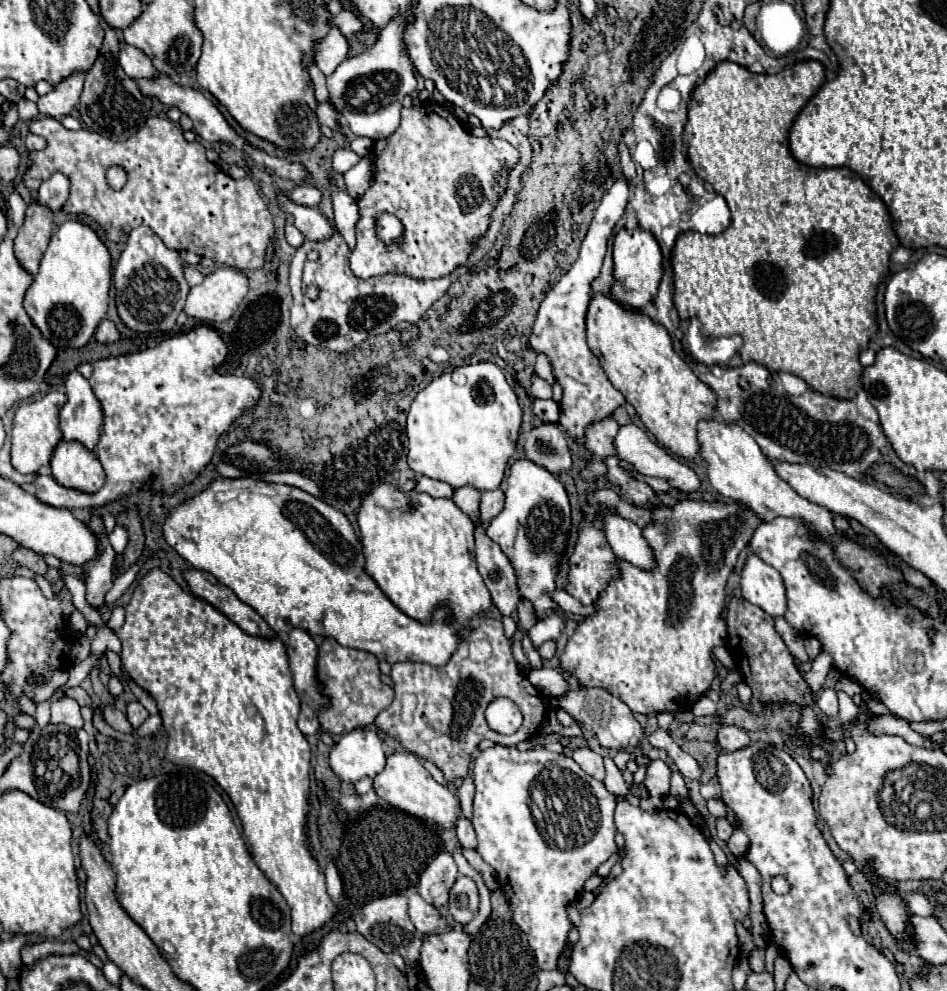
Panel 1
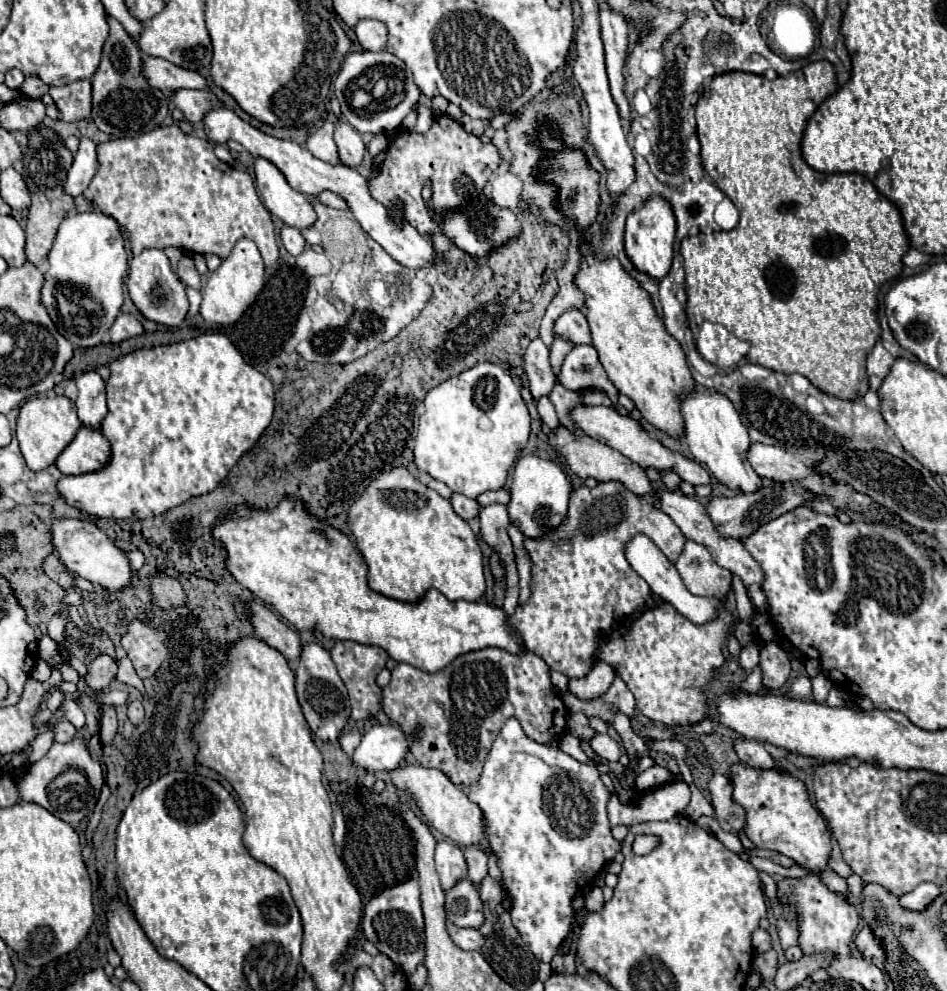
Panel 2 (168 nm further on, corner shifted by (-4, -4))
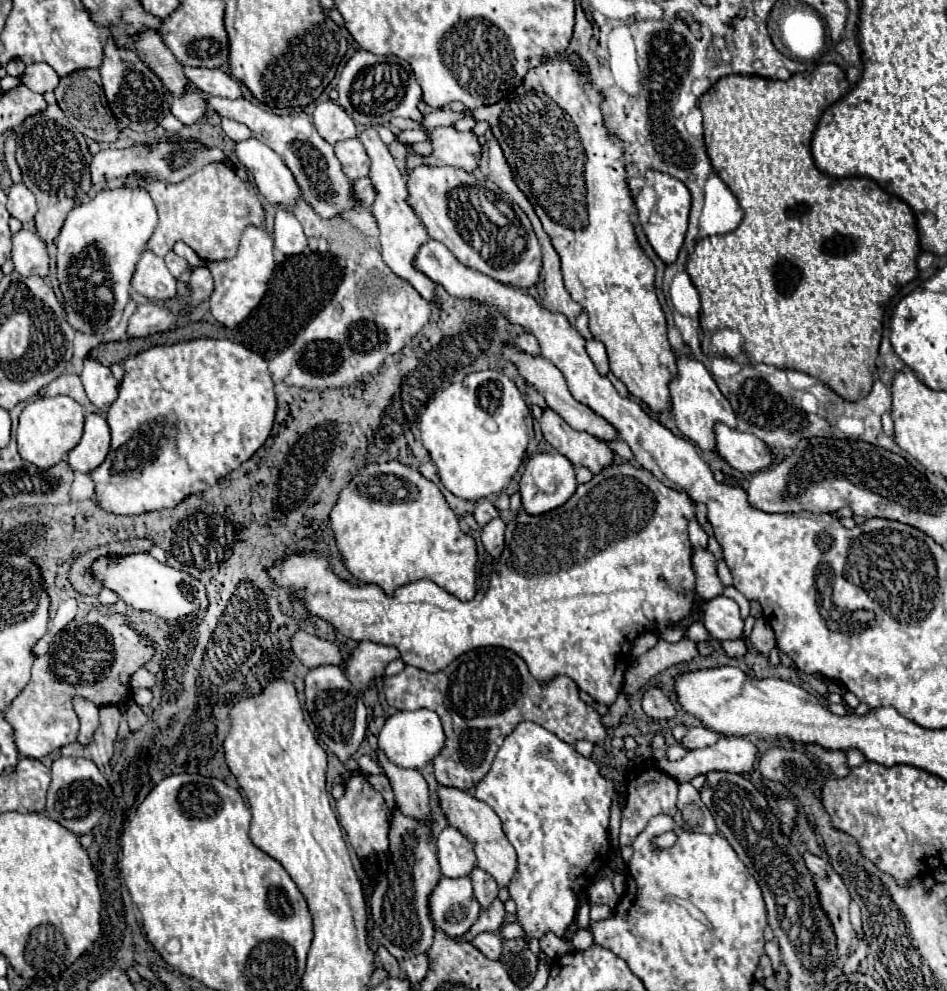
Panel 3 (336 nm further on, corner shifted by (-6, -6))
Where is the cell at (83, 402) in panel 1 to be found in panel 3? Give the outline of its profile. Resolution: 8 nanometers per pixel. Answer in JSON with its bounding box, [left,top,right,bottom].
[80,357,118,407]

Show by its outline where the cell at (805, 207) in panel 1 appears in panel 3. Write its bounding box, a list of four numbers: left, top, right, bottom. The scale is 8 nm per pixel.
[684,63,920,401]

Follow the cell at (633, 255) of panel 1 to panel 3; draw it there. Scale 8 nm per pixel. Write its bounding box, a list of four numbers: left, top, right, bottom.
[634,169,692,263]

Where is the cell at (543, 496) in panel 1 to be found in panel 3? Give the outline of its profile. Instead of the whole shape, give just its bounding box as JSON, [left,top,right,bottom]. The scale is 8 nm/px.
[520,453,576,515]

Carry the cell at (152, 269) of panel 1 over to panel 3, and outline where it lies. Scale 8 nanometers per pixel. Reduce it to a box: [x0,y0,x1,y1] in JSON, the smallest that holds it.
[132,249,176,301]

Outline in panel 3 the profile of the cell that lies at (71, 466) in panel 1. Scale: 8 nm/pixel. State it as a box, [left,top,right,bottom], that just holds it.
[68,411,110,471]

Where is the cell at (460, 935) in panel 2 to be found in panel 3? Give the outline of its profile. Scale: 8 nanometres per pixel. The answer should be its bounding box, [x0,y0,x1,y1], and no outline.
[472,933,502,961]

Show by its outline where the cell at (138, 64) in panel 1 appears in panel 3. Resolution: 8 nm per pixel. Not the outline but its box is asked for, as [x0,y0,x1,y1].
[186,67,242,99]

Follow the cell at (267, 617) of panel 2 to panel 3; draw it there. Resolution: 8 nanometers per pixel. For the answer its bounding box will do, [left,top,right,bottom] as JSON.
[292,631,346,669]

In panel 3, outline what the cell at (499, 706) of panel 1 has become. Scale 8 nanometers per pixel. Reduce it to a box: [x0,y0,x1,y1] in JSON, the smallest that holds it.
[474,721,614,941]

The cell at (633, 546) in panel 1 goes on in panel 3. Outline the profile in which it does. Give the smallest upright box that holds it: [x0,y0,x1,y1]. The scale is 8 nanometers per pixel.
[698,595,744,639]

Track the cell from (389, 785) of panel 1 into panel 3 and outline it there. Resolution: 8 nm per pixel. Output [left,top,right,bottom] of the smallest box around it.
[438,787,518,887]

